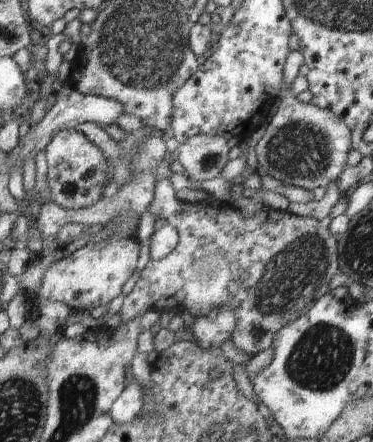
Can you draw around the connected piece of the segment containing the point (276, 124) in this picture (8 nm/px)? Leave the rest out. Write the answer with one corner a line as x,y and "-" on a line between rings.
293,51
287,57
280,86
279,111
268,122
269,127
257,143
255,152
260,173
268,174
285,186
314,190
327,188
344,171
352,149
352,136
347,125
332,112
301,103
292,93
292,82
299,76
299,69
303,65
304,58
299,51

